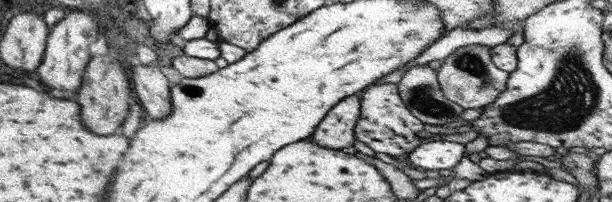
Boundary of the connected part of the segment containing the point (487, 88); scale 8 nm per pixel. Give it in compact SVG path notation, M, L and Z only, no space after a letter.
M467 45L461 46L453 53L449 54L439 69L436 70L436 80L443 93L445 99L457 103L461 109L477 109L489 105L497 96L505 89L507 84L508 74L498 69L490 59L490 47L483 45Z

